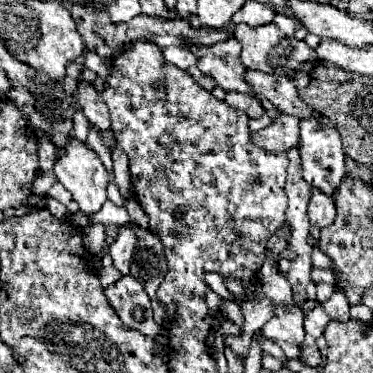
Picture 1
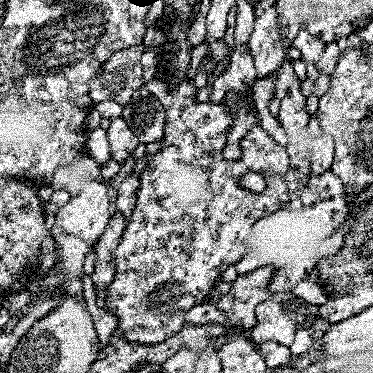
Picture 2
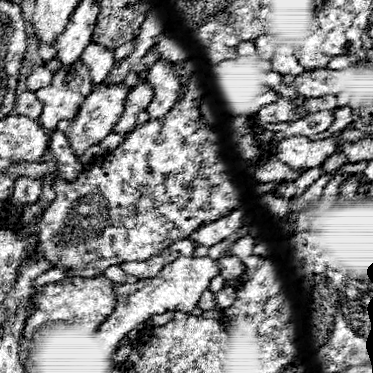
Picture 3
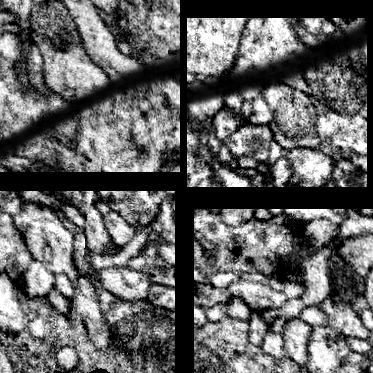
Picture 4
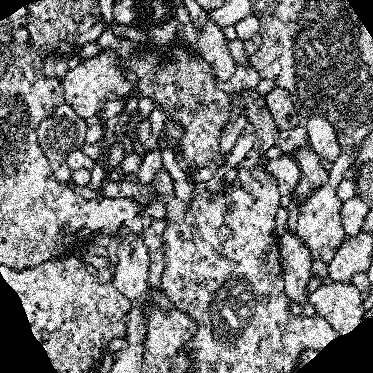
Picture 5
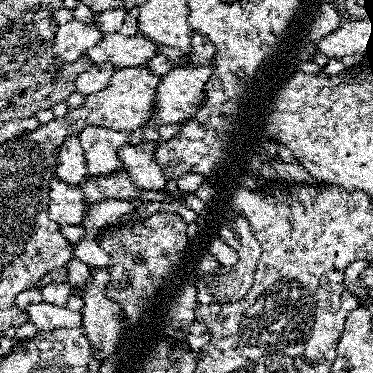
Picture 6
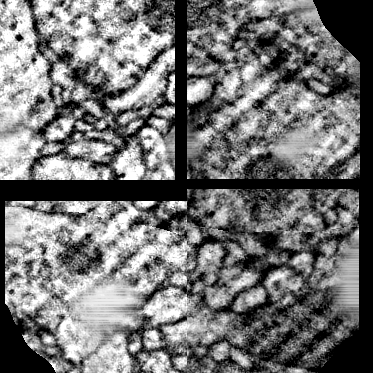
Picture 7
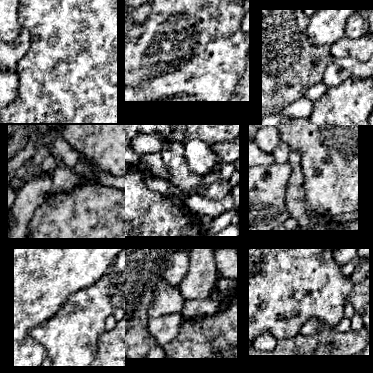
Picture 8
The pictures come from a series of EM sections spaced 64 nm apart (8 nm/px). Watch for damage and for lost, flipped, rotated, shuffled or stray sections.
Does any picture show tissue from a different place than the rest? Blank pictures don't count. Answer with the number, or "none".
none

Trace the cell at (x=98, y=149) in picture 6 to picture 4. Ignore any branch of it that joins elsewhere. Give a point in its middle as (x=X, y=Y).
(x=96, y=235)

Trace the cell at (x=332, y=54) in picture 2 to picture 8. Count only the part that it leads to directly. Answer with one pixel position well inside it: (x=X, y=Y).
(x=267, y=138)

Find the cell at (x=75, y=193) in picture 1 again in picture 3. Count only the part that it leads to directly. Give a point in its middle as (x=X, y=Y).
(x=178, y=288)

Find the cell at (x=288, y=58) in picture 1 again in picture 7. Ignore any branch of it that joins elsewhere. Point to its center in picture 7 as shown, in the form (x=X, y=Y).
(x=157, y=362)

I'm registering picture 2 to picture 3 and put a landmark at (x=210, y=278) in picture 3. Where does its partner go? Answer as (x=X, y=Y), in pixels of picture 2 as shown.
(x=84, y=196)

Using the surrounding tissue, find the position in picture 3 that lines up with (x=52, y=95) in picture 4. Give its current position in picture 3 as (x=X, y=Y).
(x=57, y=275)

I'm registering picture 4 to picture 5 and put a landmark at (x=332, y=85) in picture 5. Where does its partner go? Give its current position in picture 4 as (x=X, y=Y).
(x=152, y=352)

